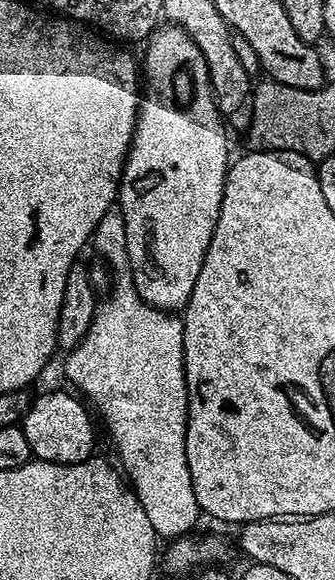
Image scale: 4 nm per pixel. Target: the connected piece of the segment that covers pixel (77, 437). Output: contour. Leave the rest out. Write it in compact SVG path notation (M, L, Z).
M50 391L47 395L38 396L35 394L26 414L22 416L20 426L24 437L28 437L30 453L34 459L43 459L45 463L82 463L95 454L91 412L77 394L66 391Z

